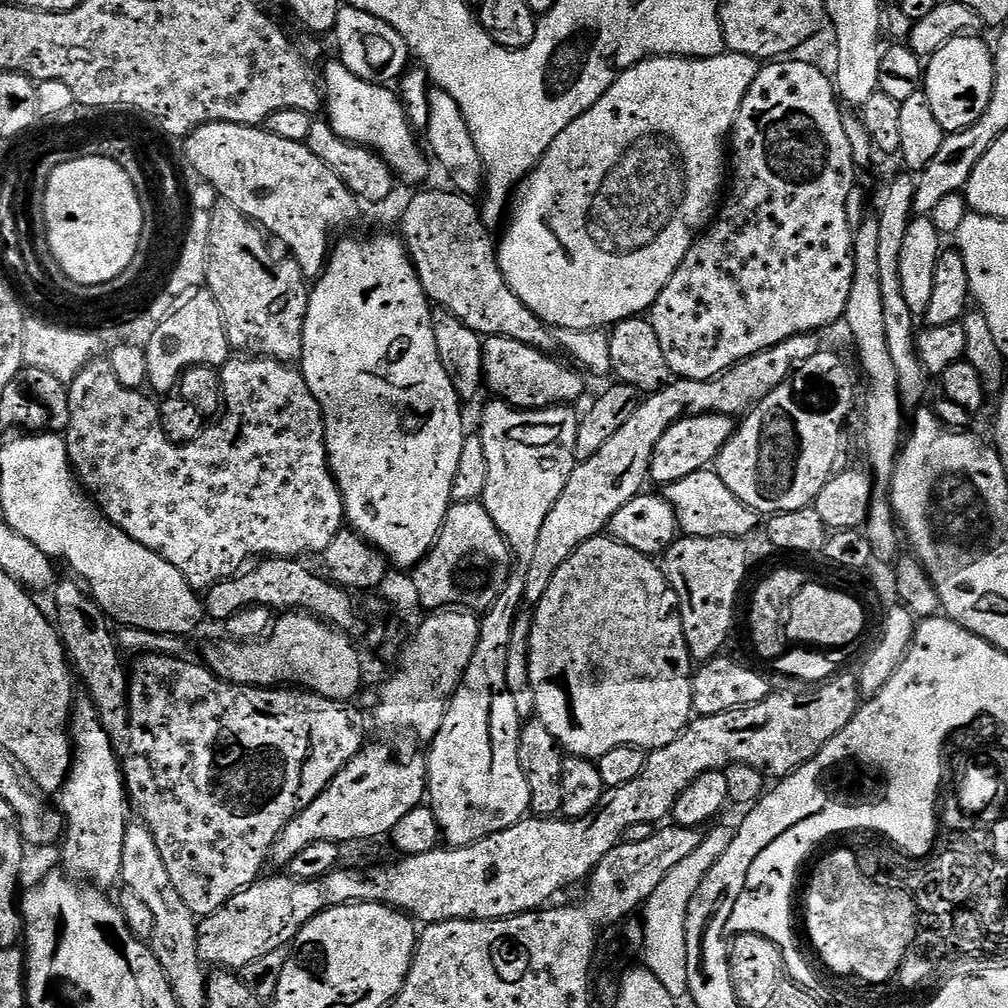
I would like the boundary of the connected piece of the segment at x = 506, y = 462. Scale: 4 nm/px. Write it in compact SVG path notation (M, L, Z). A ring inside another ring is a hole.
M507 402L495 403L485 406L484 417L481 418L478 429L480 441L486 450L488 467L482 503L490 518L494 518L494 526L498 526L519 566L513 567L508 585L502 590L502 594L498 594L496 601L481 619L474 658L470 658L470 666L466 666L462 682L448 701L448 709L438 734L430 741L429 748L432 749L428 752L428 760L426 759L426 800L440 827L443 843L454 848L473 844L490 834L498 834L514 826L529 815L532 807L530 786L518 758L522 717L518 714L518 706L514 706L514 694L510 694L510 686L506 682L506 658L514 622L522 612L520 604L525 603L524 574L534 558L538 534L542 534L542 522L546 522L546 514L550 514L554 502L558 502L562 490L566 490L567 480L578 463L575 440L578 438L580 420L577 414L575 416L571 412L571 407L514 408Z

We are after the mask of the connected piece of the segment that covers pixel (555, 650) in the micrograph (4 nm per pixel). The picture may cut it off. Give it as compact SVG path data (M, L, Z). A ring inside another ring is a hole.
M601 534L593 540L587 540L554 574L544 597L535 605L536 612L532 616L532 633L528 639L528 669L530 670L530 686L534 690L536 703L535 715L546 722L546 730L554 734L565 753L585 758L598 758L606 754L606 750L614 750L618 746L631 746L651 750L670 746L678 734L682 734L693 719L692 711L692 678L694 661L692 652L686 642L686 634L680 617L680 600L676 597L668 579L664 577L664 569L651 556L644 556L638 550L630 550L630 546L620 544L616 540Z

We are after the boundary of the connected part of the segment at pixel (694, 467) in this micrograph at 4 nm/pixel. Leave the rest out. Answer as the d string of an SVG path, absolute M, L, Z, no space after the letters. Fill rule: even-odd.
M728 414L687 415L665 430L662 438L654 446L652 460L649 463L648 476L651 483L667 486L686 478L686 474L703 472L715 461L726 446L734 431L733 417Z

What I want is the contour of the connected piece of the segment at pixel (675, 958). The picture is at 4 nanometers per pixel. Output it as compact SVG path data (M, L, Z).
M719 824L709 827L704 832L702 842L698 842L698 847L683 862L678 862L678 866L674 866L674 870L670 870L666 878L662 878L662 882L658 882L658 890L650 894L650 898L642 909L642 915L644 915L644 920L642 919L643 967L650 969L654 978L658 978L662 986L666 986L670 998L674 998L680 1006L692 1004L692 991L688 981L688 955L686 954L686 922L690 902L694 894L698 894L698 886L702 886L706 874L714 870L718 858L722 858L722 854L726 854L730 846L736 843L736 828L733 825Z

